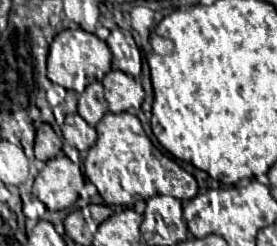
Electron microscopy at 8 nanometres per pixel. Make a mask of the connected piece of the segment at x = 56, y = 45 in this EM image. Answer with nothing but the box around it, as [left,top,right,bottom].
[47,29,112,93]

